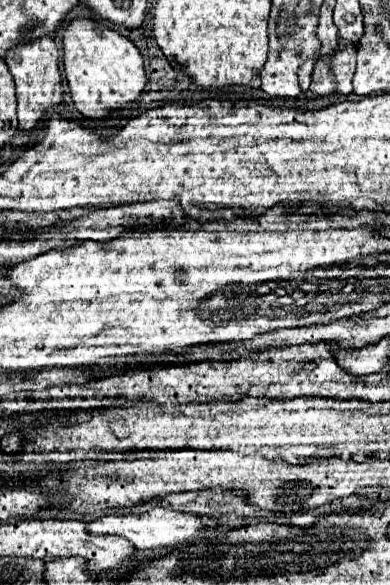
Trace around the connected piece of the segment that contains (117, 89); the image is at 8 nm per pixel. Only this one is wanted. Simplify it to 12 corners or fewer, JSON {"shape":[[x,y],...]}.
{"shape":[[78,18],[64,32],[76,110],[104,120],[142,94],[138,48]]}

